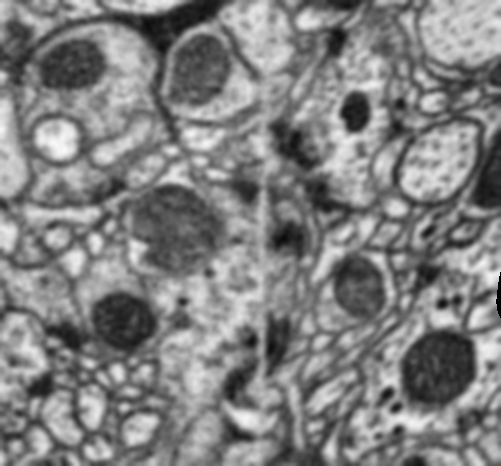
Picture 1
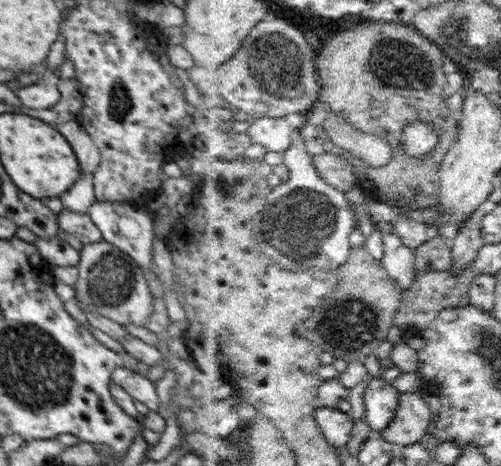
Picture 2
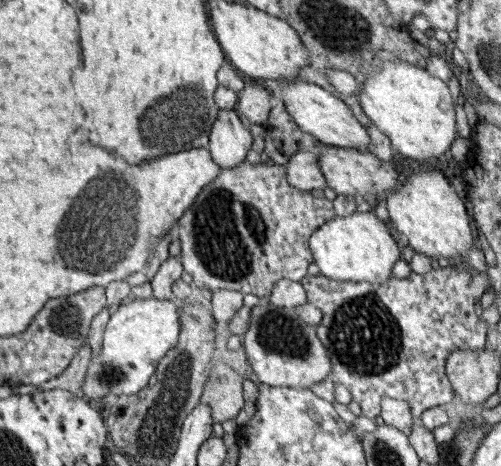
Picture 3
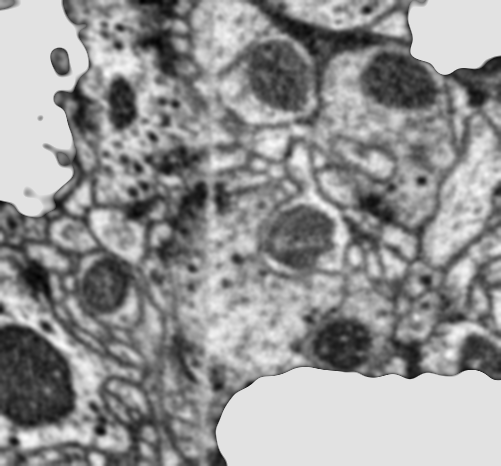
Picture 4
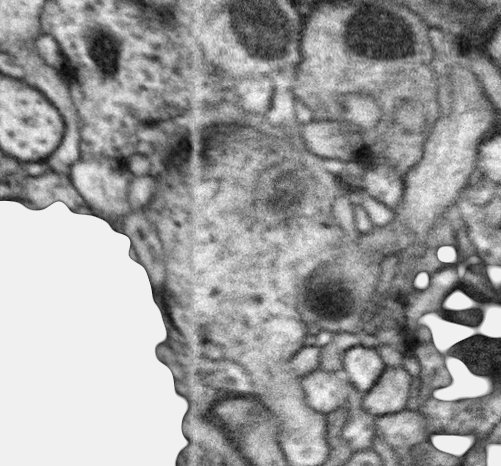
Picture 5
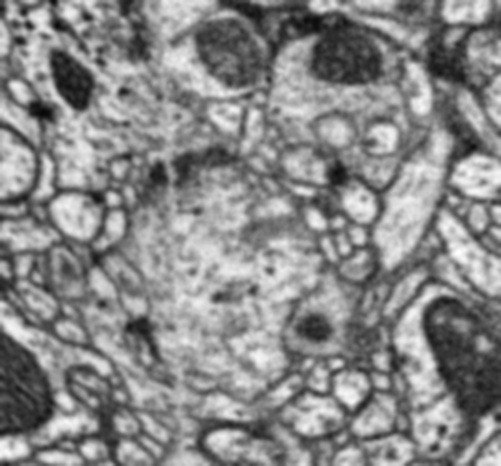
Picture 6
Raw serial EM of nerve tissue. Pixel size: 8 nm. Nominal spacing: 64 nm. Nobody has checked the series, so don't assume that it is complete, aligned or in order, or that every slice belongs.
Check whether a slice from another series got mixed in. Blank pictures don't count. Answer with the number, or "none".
3

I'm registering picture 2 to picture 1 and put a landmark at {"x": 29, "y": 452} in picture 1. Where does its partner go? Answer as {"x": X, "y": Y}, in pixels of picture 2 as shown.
{"x": 440, "y": 453}

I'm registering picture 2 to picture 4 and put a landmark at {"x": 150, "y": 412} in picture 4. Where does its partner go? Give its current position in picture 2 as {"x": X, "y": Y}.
{"x": 156, "y": 402}

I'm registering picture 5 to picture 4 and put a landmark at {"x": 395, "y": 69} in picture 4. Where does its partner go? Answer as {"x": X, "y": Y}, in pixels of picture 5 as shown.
{"x": 378, "y": 20}

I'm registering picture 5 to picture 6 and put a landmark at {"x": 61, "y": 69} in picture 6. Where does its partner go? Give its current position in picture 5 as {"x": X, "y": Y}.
{"x": 92, "y": 31}

